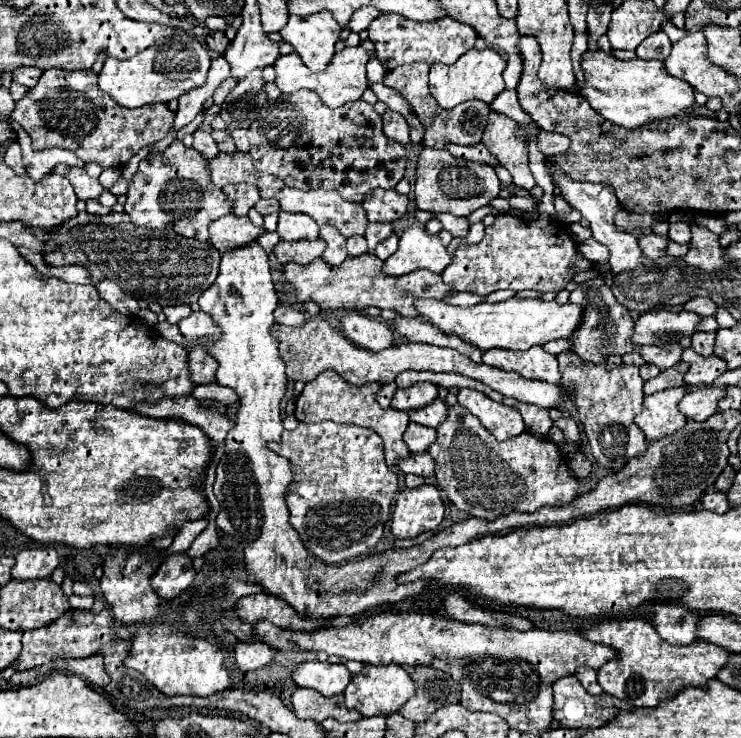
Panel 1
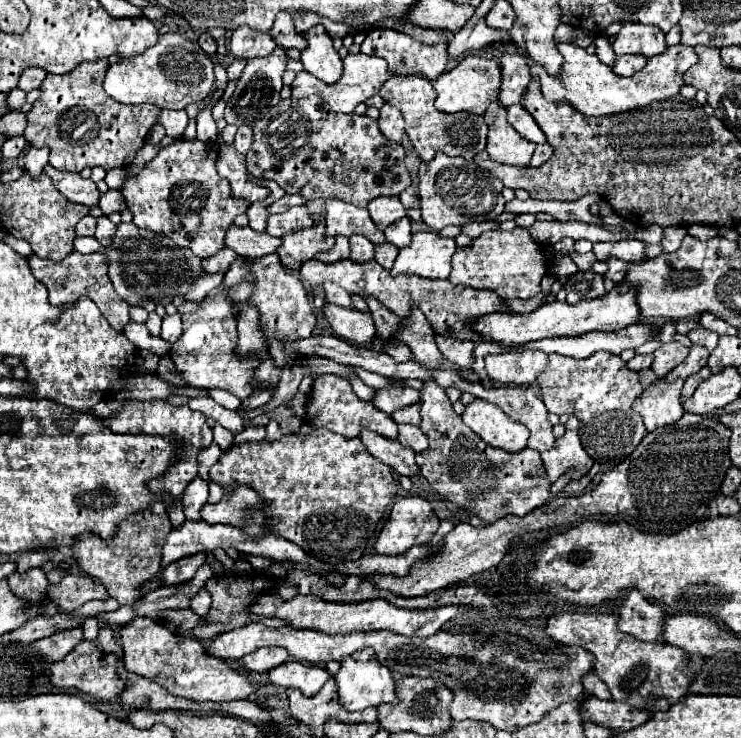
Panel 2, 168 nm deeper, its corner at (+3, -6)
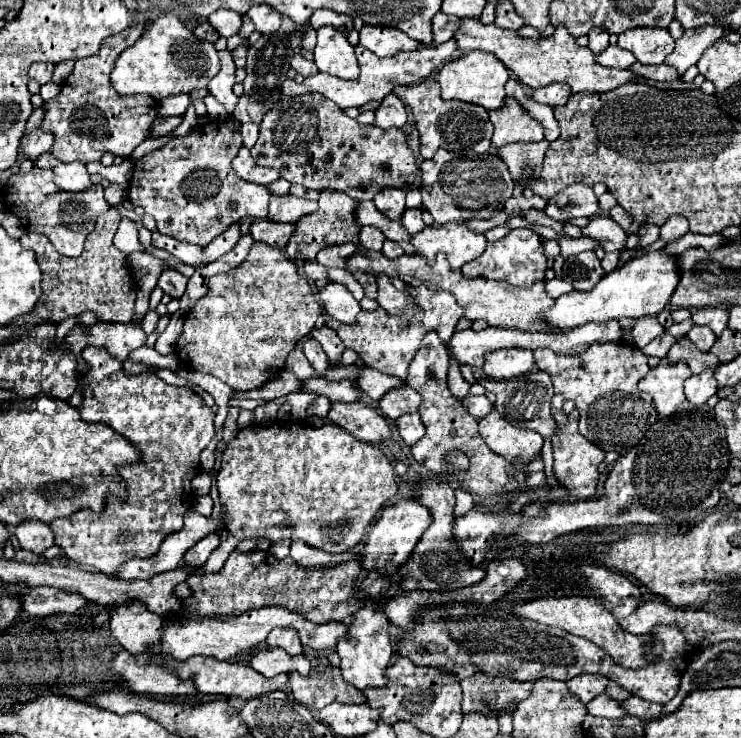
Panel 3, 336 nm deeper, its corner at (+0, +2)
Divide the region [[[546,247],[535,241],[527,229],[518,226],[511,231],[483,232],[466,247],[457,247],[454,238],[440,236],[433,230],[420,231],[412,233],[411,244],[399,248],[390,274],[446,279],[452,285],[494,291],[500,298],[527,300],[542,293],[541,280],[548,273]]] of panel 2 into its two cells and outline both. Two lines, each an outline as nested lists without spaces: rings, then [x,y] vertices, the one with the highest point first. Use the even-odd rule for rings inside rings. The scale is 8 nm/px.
[[[518,226],[511,231],[483,232],[469,246],[456,248],[448,281],[452,285],[494,291],[500,298],[532,299],[542,293],[541,280],[548,273],[546,247],[535,241],[527,229]]]
[[[433,230],[412,233],[411,244],[399,248],[390,274],[448,280],[456,248],[454,238],[440,236]]]

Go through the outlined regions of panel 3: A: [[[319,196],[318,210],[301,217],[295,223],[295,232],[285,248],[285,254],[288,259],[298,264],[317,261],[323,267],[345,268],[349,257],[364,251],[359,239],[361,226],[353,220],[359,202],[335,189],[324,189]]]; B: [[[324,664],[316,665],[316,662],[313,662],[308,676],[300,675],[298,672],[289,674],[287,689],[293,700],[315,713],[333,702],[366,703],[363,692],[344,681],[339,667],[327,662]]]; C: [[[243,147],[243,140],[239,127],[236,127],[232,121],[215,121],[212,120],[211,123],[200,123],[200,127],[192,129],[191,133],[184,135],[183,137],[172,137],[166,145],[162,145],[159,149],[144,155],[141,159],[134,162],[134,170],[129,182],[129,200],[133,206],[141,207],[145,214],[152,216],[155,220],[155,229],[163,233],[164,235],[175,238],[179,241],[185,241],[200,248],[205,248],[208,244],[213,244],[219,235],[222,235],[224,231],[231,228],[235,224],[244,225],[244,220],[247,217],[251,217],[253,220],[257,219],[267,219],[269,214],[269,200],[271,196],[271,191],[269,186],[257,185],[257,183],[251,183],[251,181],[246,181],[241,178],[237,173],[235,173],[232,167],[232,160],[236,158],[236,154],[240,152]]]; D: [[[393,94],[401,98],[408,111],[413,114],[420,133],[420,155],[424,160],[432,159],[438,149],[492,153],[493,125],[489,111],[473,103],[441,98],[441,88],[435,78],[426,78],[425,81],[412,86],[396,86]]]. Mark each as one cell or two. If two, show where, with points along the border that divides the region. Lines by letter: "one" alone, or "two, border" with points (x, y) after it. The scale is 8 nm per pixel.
A: two, border (357, 251), (352, 243), (328, 245), (315, 256), (315, 260)
B: one
C: one
D: one

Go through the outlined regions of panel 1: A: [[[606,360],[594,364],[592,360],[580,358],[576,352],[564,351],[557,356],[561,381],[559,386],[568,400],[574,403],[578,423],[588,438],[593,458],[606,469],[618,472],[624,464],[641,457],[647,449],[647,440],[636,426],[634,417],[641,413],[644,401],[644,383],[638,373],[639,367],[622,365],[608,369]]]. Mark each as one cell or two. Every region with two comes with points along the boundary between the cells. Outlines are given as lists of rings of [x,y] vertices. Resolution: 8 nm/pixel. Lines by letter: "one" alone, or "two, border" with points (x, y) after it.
A: one

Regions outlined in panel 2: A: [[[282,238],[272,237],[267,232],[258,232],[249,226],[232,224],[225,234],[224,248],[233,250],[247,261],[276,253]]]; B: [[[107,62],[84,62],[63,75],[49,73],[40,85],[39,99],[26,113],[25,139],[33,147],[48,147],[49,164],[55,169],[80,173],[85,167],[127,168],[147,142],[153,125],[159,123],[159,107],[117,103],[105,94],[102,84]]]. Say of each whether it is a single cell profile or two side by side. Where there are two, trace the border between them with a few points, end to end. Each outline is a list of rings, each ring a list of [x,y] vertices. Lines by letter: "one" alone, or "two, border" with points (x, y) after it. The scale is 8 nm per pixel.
A: one
B: one

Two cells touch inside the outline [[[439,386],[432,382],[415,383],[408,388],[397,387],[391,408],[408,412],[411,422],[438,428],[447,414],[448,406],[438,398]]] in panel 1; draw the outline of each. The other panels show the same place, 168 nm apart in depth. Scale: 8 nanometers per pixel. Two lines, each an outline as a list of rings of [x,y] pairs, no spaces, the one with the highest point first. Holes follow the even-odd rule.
[[[419,382],[408,388],[397,387],[392,398],[391,408],[407,412],[424,407],[439,397],[438,387],[432,382]]]
[[[437,398],[424,407],[412,409],[408,412],[411,422],[426,427],[438,428],[447,414],[448,406],[442,399]]]

